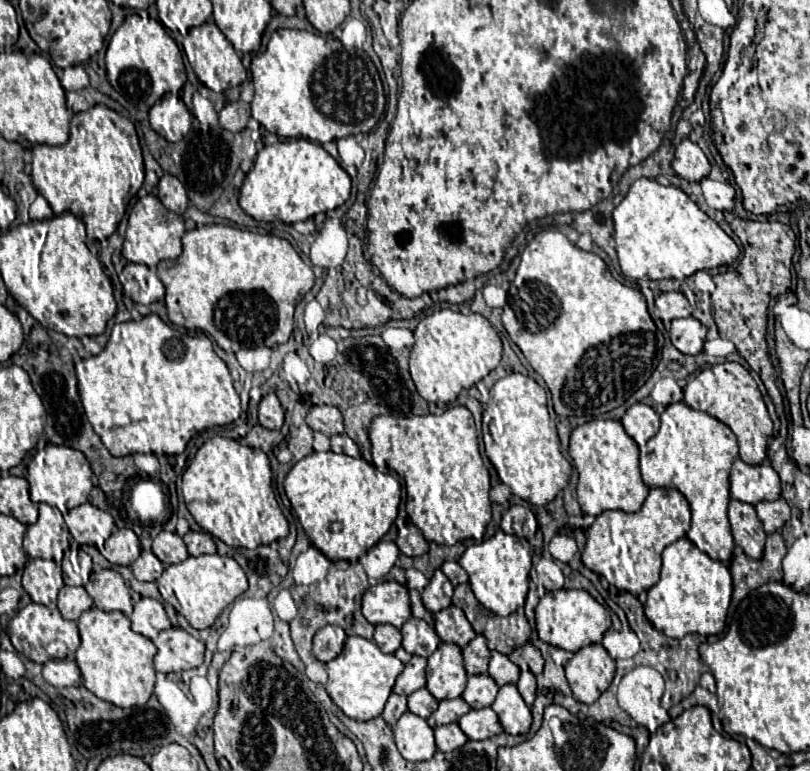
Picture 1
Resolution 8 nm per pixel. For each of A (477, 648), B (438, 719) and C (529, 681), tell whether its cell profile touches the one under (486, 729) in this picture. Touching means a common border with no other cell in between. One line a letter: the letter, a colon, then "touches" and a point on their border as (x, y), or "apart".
A: apart
B: touches (463, 715)
C: apart

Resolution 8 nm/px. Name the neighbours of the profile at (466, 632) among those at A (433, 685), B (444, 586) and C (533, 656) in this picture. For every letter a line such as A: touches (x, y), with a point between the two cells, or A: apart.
A: touches (452, 642)
B: touches (443, 609)
C: apart

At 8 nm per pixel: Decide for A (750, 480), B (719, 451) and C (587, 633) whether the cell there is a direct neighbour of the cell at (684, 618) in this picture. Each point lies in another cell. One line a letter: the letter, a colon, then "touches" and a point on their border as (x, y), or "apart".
A: apart
B: touches (706, 553)
C: apart

